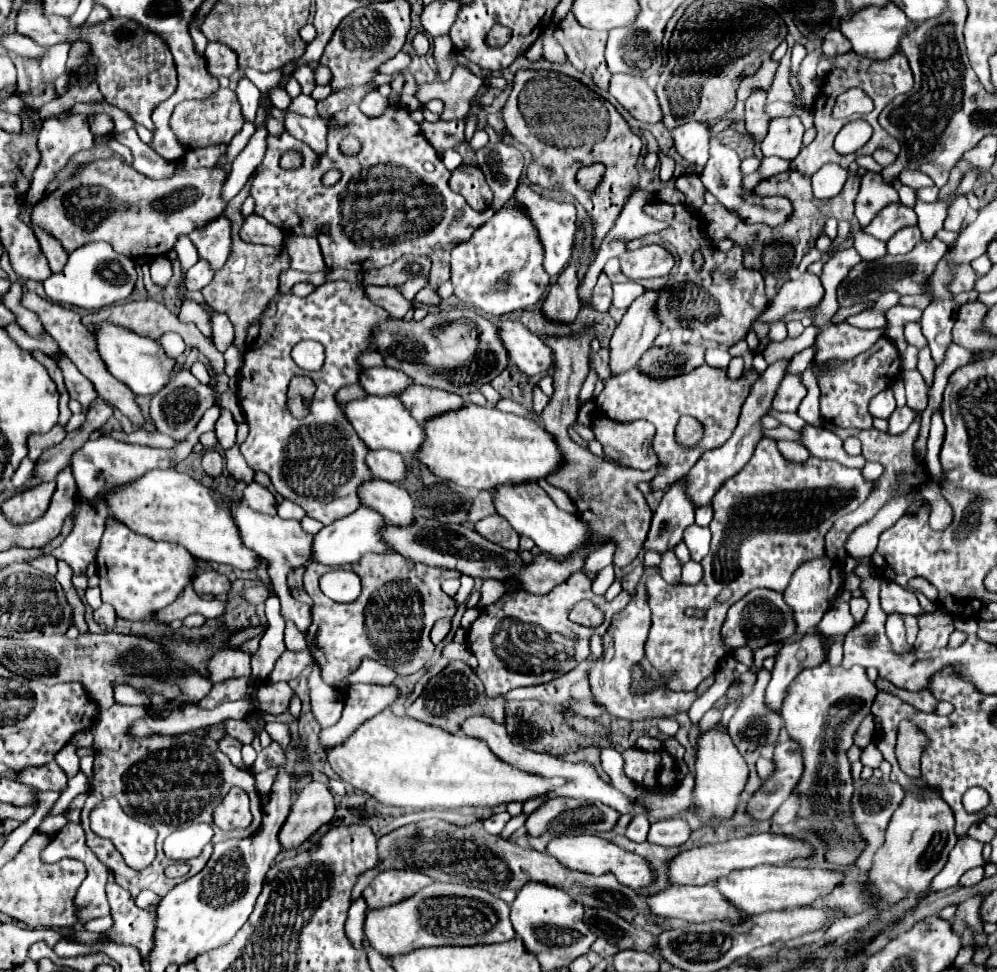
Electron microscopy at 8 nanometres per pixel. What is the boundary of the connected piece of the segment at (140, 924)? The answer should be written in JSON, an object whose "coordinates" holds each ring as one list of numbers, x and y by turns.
{"coordinates":[[112,880,108,882,106,892,110,906,114,906,114,928,104,936,114,942,134,944,138,946,142,956,148,956,152,950,152,922,156,920,156,916,138,908,130,894]]}

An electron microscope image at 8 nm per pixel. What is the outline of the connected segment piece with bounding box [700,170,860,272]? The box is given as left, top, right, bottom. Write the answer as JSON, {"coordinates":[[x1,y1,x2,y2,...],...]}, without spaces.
{"coordinates":[[788,170,782,174,776,174,772,178,762,180,754,190,756,194,764,194,764,196,786,196,788,200,792,200,792,204,796,206,796,214,792,214,792,218,784,224,784,226,748,226,744,222,740,222,734,214,728,214,728,210,724,210,720,204,704,204,700,208,702,212,702,220,706,222,706,230,708,236,712,240,732,240,736,246,748,248,750,254,744,256,744,266,746,268,758,268,762,272,784,272,788,266,798,266,798,262,802,260,804,254,808,254,816,240,824,234,824,224,830,218,836,220,852,220,854,218,854,198,858,194,858,186,860,180,856,174,850,174,844,190,828,200,818,200,812,194,812,186,810,186,810,178,796,172,796,170]]}

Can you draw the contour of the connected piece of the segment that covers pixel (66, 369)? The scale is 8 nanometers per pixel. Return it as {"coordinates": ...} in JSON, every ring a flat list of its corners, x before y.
{"coordinates":[[58,352,54,356,54,362,62,370,62,376,64,376,64,382,66,382,66,388,68,388,70,398,76,398,82,404,82,408,88,410,90,402,96,400,96,390,94,390,92,382,86,376,80,374,80,370,74,366,72,360,66,358,64,352]]}

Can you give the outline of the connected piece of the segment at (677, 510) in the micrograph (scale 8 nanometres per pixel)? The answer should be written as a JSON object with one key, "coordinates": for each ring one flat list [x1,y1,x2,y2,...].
{"coordinates":[[678,480,672,484,672,488,666,490,662,502,654,510,652,524,642,550,654,550,658,554,674,550,680,544,684,530,692,524,694,506,692,502,688,502,688,496,684,494,682,480]]}

